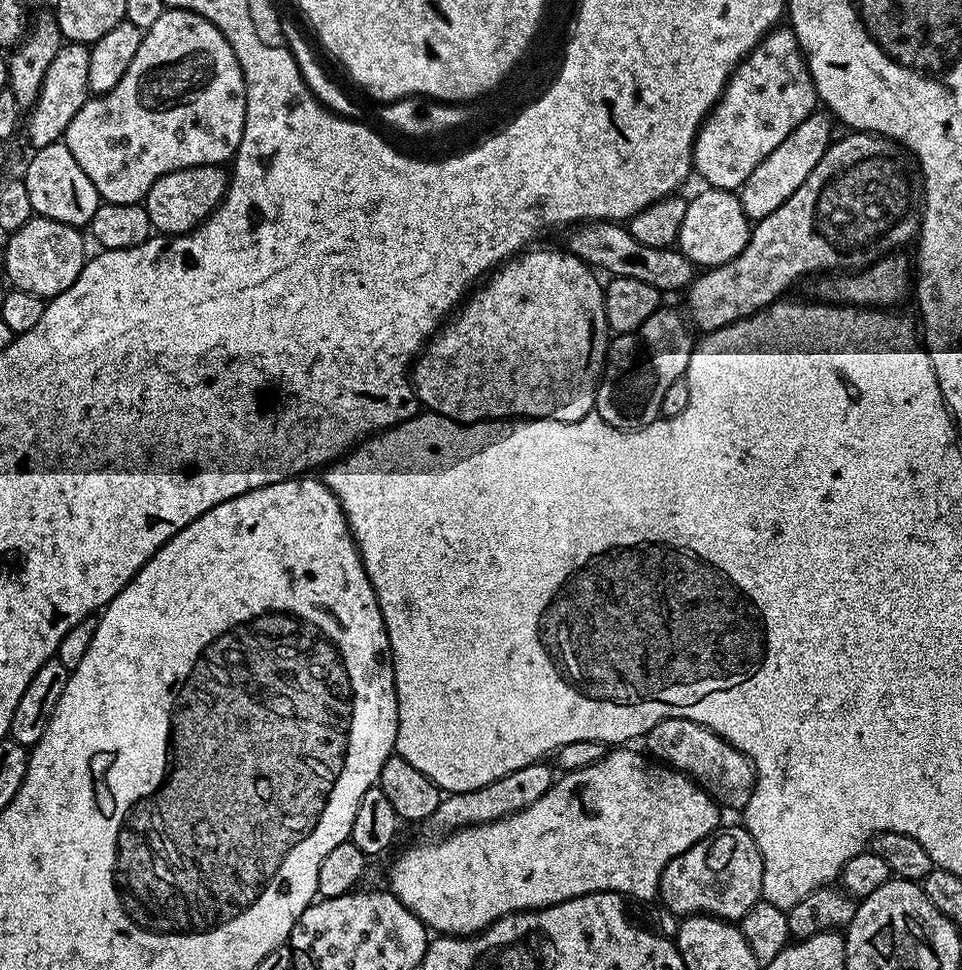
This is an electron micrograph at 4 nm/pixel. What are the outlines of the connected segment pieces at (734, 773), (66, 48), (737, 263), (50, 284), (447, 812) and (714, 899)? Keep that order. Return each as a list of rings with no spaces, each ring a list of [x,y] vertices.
[[[660,719],[660,721],[648,731],[644,742],[648,744],[651,750],[649,750],[649,753],[657,761],[675,768],[676,771],[689,775],[710,797],[725,809],[728,807],[742,810],[746,802],[748,802],[753,795],[752,790],[756,783],[756,776],[752,764],[749,763],[742,752],[730,746],[729,743],[726,743],[721,736],[714,734],[708,728],[704,728],[698,723],[694,723],[693,720]]]
[[[61,43],[58,54],[54,54],[49,69],[46,70],[46,78],[42,78],[42,90],[38,90],[38,98],[32,103],[32,107],[26,116],[26,128],[28,124],[28,140],[33,149],[45,148],[51,144],[63,141],[66,126],[74,119],[74,114],[82,110],[82,106],[90,98],[88,79],[90,78],[90,47],[86,44]]]
[[[849,131],[848,136],[833,139],[826,154],[810,170],[806,182],[766,218],[755,221],[746,246],[738,258],[717,268],[701,271],[688,285],[687,319],[693,329],[701,328],[704,334],[739,324],[756,312],[773,307],[785,295],[791,284],[803,276],[851,272],[863,270],[875,260],[895,253],[903,244],[911,245],[920,231],[920,213],[924,202],[924,181],[916,167],[916,161],[893,140],[875,136],[873,132]]]
[[[36,216],[30,222],[26,222],[26,226],[22,226],[7,237],[8,245],[4,248],[4,272],[8,275],[7,283],[12,288],[26,290],[35,296],[51,298],[62,294],[76,281],[86,263],[83,235],[85,236],[85,233],[81,229],[62,222],[47,220],[45,216]]]
[[[536,760],[530,766],[522,766],[522,770],[510,770],[510,774],[502,774],[502,778],[494,778],[494,782],[478,790],[449,792],[441,799],[438,810],[434,810],[430,818],[422,821],[425,832],[423,835],[428,838],[439,838],[448,836],[459,828],[489,824],[510,814],[518,814],[518,810],[526,810],[526,806],[534,806],[534,802],[538,802],[538,798],[542,798],[542,794],[550,790],[554,782],[552,772],[554,773],[554,768],[551,763]]]
[[[743,826],[726,828],[690,846],[690,850],[678,854],[678,858],[674,858],[666,870],[662,870],[658,900],[676,918],[699,914],[739,922],[762,899],[764,861],[760,857],[755,836],[750,835]]]

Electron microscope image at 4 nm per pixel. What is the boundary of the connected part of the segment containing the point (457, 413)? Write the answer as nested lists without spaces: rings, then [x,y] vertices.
[[[525,250],[499,265],[459,305],[455,315],[441,327],[440,331],[424,345],[422,351],[415,357],[410,369],[410,383],[415,399],[419,403],[421,400],[424,403],[423,407],[427,411],[437,412],[446,418],[457,420],[459,424],[507,422],[513,418],[527,418],[530,420],[557,420],[566,425],[586,418],[595,409],[596,386],[600,382],[600,372],[604,368],[604,355],[608,353],[610,339],[608,319],[604,313],[604,288],[602,287],[602,280],[601,284],[599,280],[601,277],[593,269],[589,268],[584,261],[578,259],[567,250],[561,250],[561,252],[531,251]]]

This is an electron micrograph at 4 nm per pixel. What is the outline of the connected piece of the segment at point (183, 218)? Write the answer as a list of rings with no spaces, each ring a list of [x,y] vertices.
[[[219,164],[183,168],[158,178],[142,201],[146,214],[150,214],[153,229],[165,236],[183,236],[185,232],[192,232],[222,203],[228,192],[229,179],[229,173]]]

